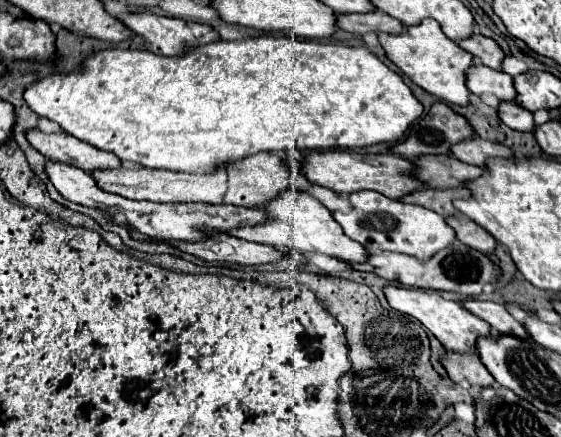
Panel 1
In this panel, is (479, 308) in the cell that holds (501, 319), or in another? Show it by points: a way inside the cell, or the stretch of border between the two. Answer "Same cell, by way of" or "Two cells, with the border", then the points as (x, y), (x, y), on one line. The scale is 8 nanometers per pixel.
Same cell, by way of (489, 314)

